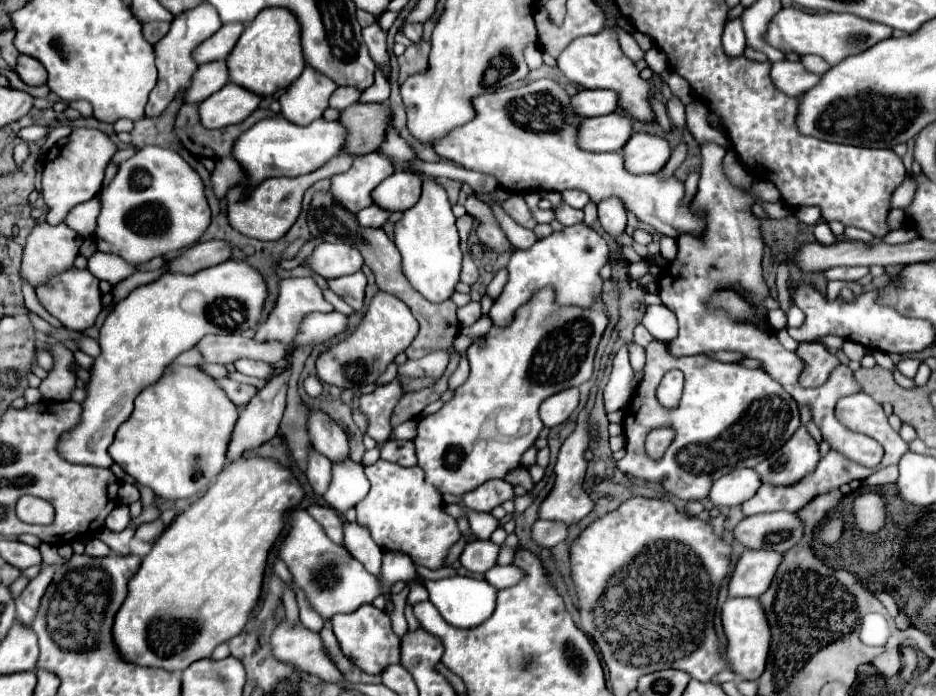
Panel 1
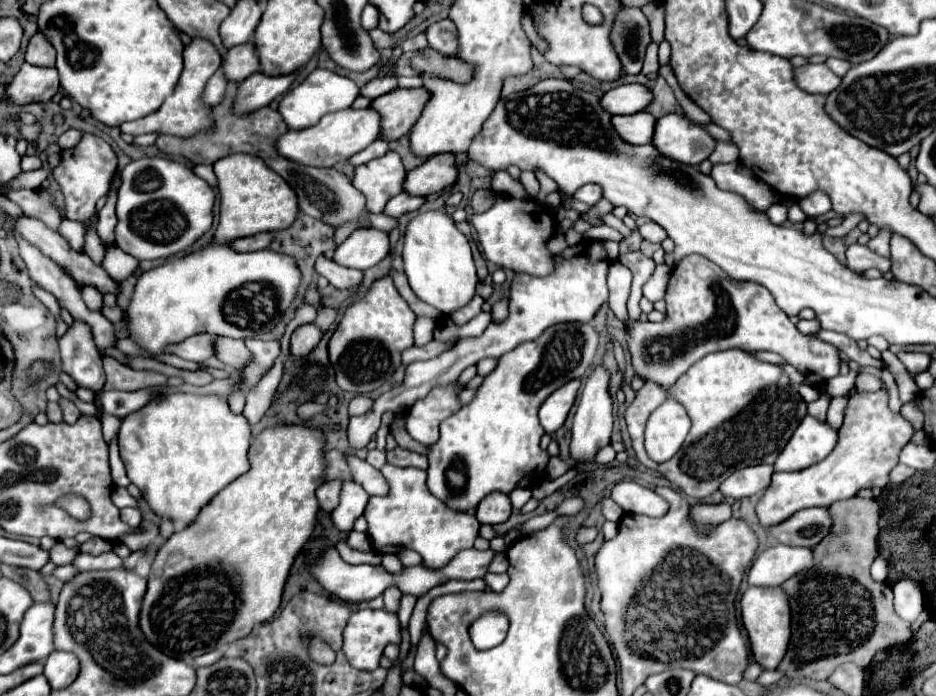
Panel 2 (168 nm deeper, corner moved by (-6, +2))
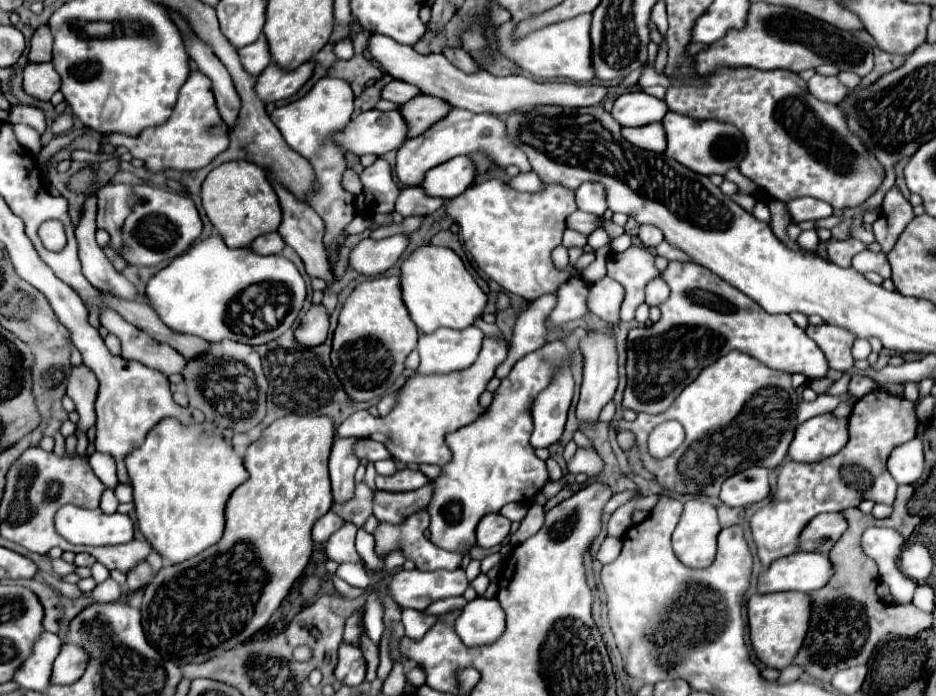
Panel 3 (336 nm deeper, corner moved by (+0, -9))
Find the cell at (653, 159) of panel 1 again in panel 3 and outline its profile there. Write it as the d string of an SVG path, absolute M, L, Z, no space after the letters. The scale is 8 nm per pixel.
M668 112L662 120L662 126L666 130L666 156L678 160L688 170L696 174L720 174L724 176L730 168L736 168L738 162L744 158L744 138L740 136L738 128L732 128L728 124L720 124L714 120L692 120L690 116L680 116L676 112Z

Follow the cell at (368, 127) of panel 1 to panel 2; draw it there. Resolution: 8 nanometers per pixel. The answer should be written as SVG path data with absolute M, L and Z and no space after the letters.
M426 87L396 89L372 101L372 107L382 115L382 139L392 141L410 133L426 103L430 91Z

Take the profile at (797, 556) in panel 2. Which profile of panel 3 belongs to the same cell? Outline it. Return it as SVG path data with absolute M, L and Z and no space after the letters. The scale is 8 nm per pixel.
M794 552L790 556L774 560L758 576L758 592L812 592L822 588L832 576L832 566L828 556L812 552Z

